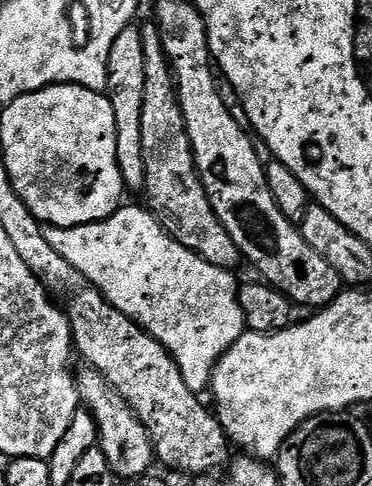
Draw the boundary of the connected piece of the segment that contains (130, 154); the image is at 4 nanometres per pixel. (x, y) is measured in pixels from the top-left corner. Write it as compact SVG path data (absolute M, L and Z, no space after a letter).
M129 26L114 38L108 59L108 86L106 95L114 110L114 130L116 131L116 157L122 182L129 193L143 193L146 182L146 162L142 158L142 110L148 89L146 74L146 54L144 53L144 33L139 27Z

